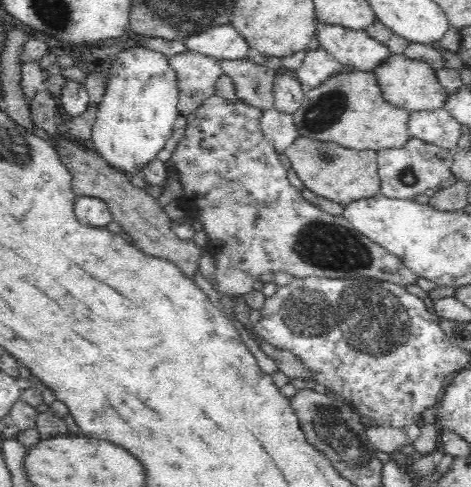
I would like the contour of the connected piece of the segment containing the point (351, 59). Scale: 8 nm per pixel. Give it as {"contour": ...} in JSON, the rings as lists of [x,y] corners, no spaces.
{"contour":[[[319,22],[316,25],[316,35],[323,50],[331,53],[343,66],[354,67],[356,71],[373,72],[392,53],[385,44],[369,37],[364,30]]]}

